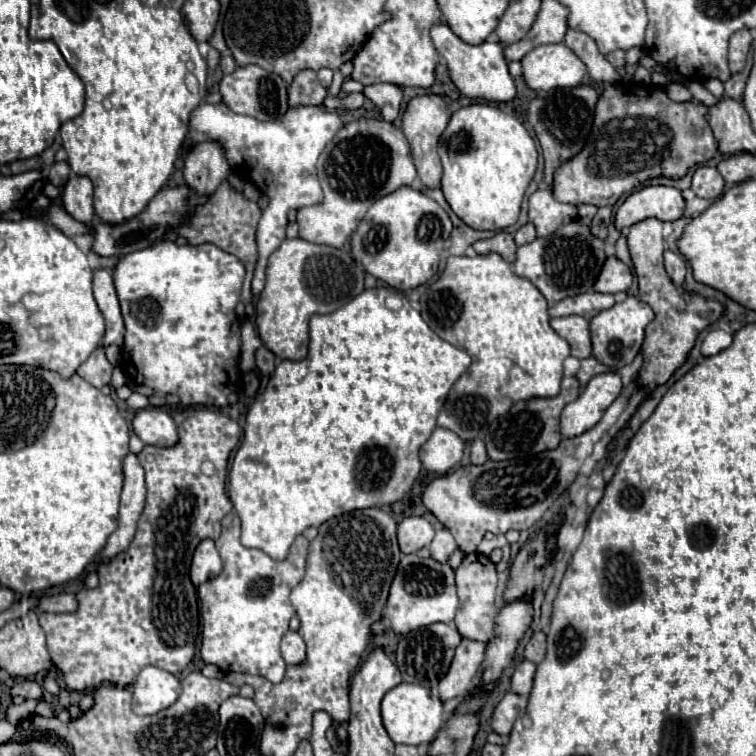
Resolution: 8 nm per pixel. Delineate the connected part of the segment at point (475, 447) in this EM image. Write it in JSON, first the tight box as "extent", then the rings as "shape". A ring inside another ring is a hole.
{"extent":[470,439,488,465],"shape":[[[474,439],[474,441],[472,441],[470,459],[472,459],[474,465],[482,465],[482,463],[488,461],[488,453],[486,453],[486,447],[484,447],[484,441],[482,441],[482,439]]]}

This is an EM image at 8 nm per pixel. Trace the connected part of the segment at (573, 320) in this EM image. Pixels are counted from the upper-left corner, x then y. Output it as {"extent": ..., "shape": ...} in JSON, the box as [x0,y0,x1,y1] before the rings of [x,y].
{"extent":[550,315,592,359],"shape":[[[568,315],[550,319],[552,329],[570,343],[570,351],[576,359],[592,357],[592,341],[590,341],[590,323],[580,315]]]}

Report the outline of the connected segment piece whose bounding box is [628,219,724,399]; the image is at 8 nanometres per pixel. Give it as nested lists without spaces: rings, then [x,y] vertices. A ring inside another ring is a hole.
[[[644,219],[630,227],[628,233],[628,247],[634,263],[634,271],[638,281],[640,301],[648,303],[656,317],[646,327],[646,339],[642,345],[642,367],[636,375],[636,383],[640,383],[642,399],[648,399],[652,391],[660,385],[664,385],[688,359],[690,351],[696,345],[696,339],[700,331],[716,323],[720,317],[724,317],[724,305],[716,299],[702,297],[700,293],[686,293],[684,289],[676,289],[672,279],[668,277],[664,269],[664,237],[662,237],[662,221],[658,219]]]

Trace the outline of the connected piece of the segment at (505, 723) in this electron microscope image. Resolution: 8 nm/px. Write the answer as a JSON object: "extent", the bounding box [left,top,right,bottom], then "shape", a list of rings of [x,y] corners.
{"extent":[492,693,520,735],"shape":[[[506,693],[502,697],[502,701],[496,705],[494,709],[494,715],[492,715],[492,729],[500,735],[508,735],[514,721],[516,721],[516,715],[518,715],[518,705],[520,705],[520,695],[516,693]]]}

